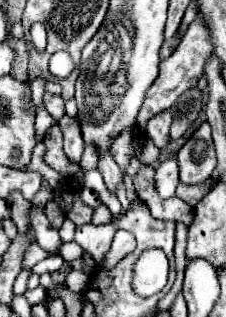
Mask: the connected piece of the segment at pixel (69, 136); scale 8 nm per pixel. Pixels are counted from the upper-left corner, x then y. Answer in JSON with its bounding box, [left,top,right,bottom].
[58,116,84,162]

